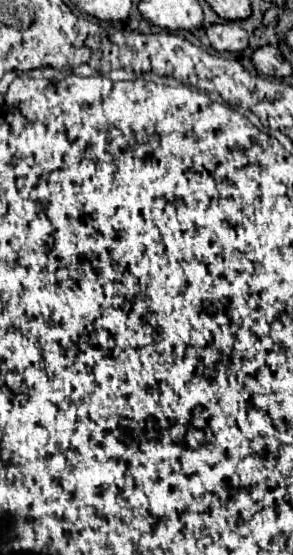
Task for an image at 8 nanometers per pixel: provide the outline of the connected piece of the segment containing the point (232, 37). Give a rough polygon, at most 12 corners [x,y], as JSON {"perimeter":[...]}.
{"perimeter":[[235,22],[209,26],[215,50],[241,52],[247,32]]}

